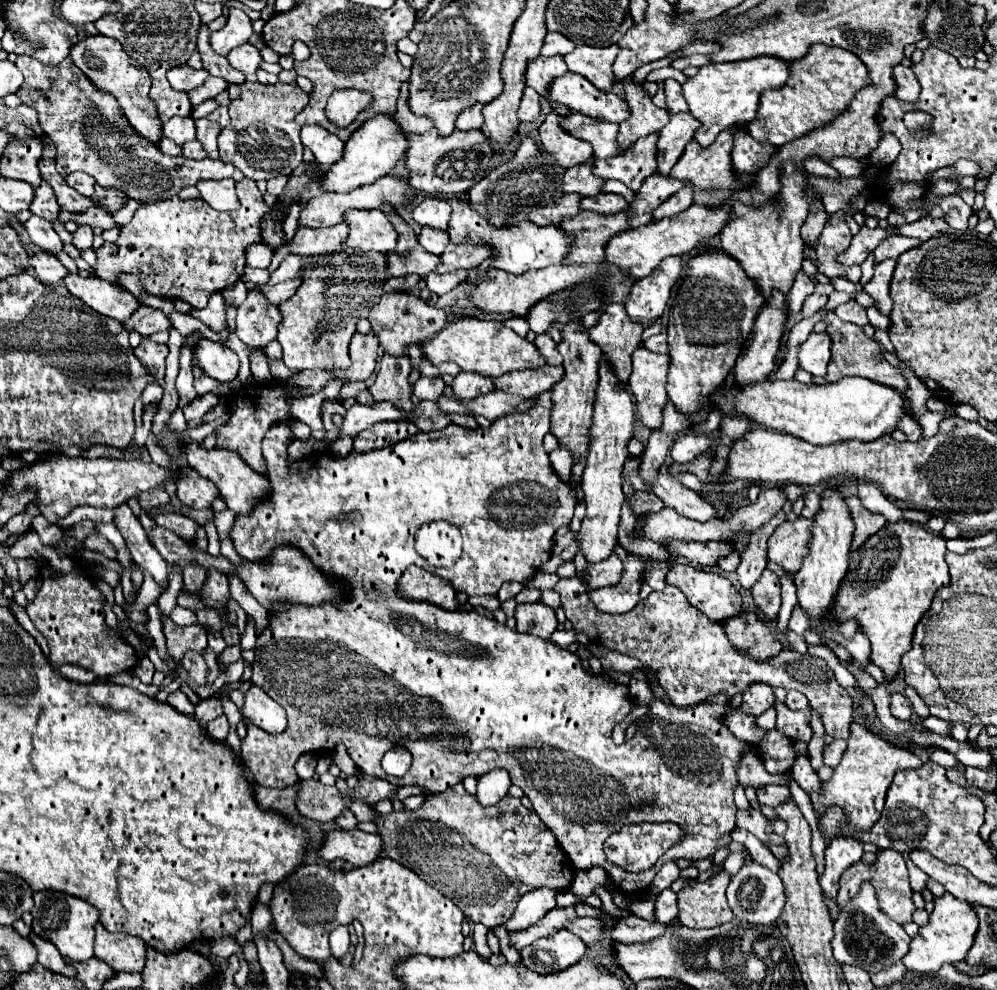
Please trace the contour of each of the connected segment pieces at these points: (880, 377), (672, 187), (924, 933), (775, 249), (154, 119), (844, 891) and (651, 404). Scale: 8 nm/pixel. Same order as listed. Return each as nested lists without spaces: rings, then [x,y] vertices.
[[[829,312],[823,322],[827,322],[827,334],[831,336],[833,340],[833,346],[831,346],[831,362],[829,362],[829,368],[827,368],[827,374],[825,374],[825,380],[827,382],[837,382],[845,376],[861,376],[861,378],[867,378],[871,382],[877,382],[877,384],[883,384],[883,386],[891,386],[895,388],[897,392],[903,394],[903,400],[905,400],[905,408],[907,412],[911,410],[911,400],[907,398],[905,390],[907,390],[907,380],[905,376],[893,368],[885,358],[883,358],[883,352],[881,352],[881,346],[873,340],[873,338],[867,338],[865,332],[861,330],[861,326],[855,326],[851,322],[843,322],[835,316],[835,312]]]
[[[653,174],[649,176],[643,186],[637,192],[637,198],[629,204],[629,208],[635,208],[635,212],[631,212],[631,228],[639,228],[643,224],[651,222],[651,212],[663,204],[669,196],[673,196],[675,192],[679,192],[685,184],[679,180],[673,180],[669,176],[661,176],[661,174]]]
[[[945,892],[941,898],[935,900],[935,908],[929,914],[929,922],[921,926],[919,932],[911,938],[911,950],[907,952],[907,956],[903,956],[905,968],[927,974],[927,972],[937,972],[945,962],[955,964],[965,960],[969,948],[973,946],[977,926],[979,920],[973,908],[967,902],[955,900],[955,896]]]
[[[787,160],[779,166],[779,182],[781,190],[777,192],[777,196],[763,206],[751,206],[739,200],[731,200],[729,220],[719,232],[723,250],[741,262],[743,270],[749,278],[755,280],[765,298],[769,298],[773,290],[781,290],[783,294],[791,290],[795,272],[801,268],[805,248],[805,242],[801,238],[801,226],[805,224],[809,214],[809,204],[803,196],[805,174],[795,166],[795,162]]]
[[[89,36],[81,42],[77,42],[71,48],[71,58],[75,62],[77,68],[81,68],[81,72],[95,84],[95,88],[109,92],[117,98],[119,108],[123,112],[123,116],[129,120],[131,128],[135,128],[135,132],[141,132],[141,136],[145,140],[151,140],[155,146],[159,146],[161,142],[161,120],[157,116],[157,106],[155,102],[149,98],[149,88],[151,88],[151,78],[145,66],[141,66],[139,62],[135,62],[121,46],[121,42],[117,42],[115,38],[107,38],[107,36]]]
[[[881,850],[877,852],[877,862],[875,864],[863,864],[863,862],[857,862],[853,866],[849,866],[843,874],[841,874],[841,888],[839,888],[839,896],[837,896],[837,904],[839,906],[845,906],[855,894],[857,890],[861,888],[861,884],[869,880],[873,882],[875,890],[877,890],[877,898],[879,898],[879,904],[881,904],[881,910],[893,918],[895,922],[899,924],[907,924],[911,922],[911,914],[915,910],[913,906],[913,900],[911,900],[911,886],[909,886],[909,874],[907,874],[907,866],[905,866],[905,860],[899,852],[891,852],[891,850]]]
[[[637,348],[631,356],[633,372],[629,376],[629,392],[635,396],[635,414],[637,420],[655,430],[661,426],[663,408],[667,404],[667,354],[653,354],[647,348]]]

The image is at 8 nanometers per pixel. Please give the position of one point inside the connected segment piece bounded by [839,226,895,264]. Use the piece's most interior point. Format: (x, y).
(867, 240)

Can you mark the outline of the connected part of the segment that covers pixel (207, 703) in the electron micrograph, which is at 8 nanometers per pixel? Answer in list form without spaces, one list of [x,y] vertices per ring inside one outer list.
[[[207,698],[207,700],[201,700],[197,706],[195,706],[195,714],[197,718],[201,720],[201,724],[209,724],[211,720],[223,716],[223,706],[221,706],[221,700],[219,698]]]

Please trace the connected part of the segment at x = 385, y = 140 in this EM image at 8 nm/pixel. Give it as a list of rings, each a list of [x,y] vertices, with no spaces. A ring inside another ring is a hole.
[[[379,114],[371,120],[367,120],[359,130],[353,132],[353,136],[345,142],[343,156],[323,174],[321,178],[321,190],[323,192],[351,192],[359,186],[373,184],[379,178],[387,176],[389,170],[397,164],[399,158],[403,158],[403,152],[407,152],[407,138],[399,132],[399,124],[385,114]]]

